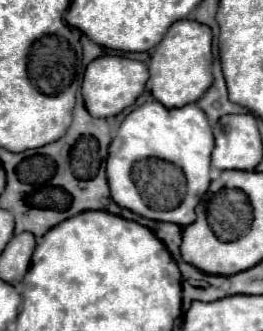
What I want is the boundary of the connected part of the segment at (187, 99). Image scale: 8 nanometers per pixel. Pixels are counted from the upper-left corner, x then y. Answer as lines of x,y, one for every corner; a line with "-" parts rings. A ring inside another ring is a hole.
191,19
175,21
169,27
169,33
165,33
161,45
150,51
147,67
151,79
148,79
146,89
165,107
183,107
187,103
195,103
213,83
211,61
211,29

